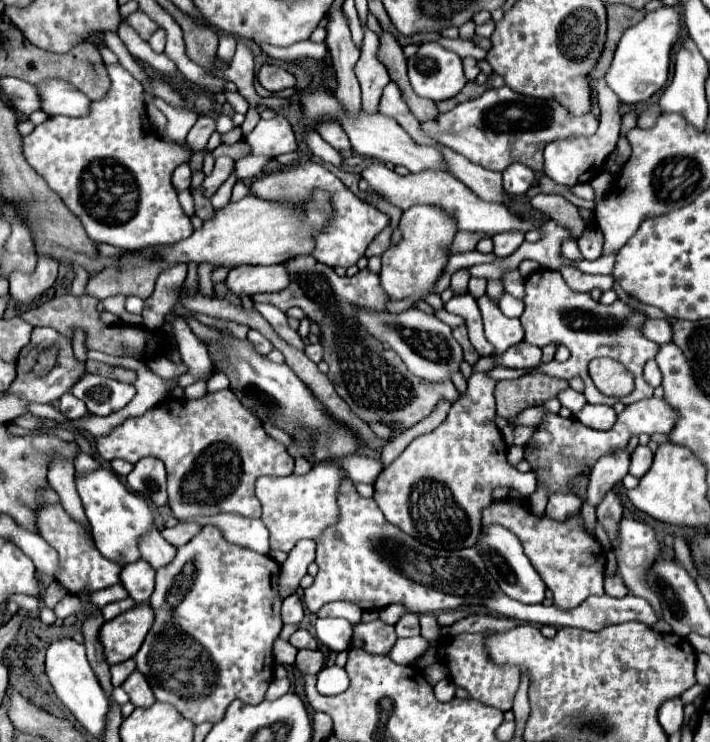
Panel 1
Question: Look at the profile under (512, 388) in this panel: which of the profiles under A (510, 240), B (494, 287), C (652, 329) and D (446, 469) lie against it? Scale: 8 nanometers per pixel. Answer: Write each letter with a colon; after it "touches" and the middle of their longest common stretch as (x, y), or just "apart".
A: apart
B: apart
C: apart
D: touches (494, 397)

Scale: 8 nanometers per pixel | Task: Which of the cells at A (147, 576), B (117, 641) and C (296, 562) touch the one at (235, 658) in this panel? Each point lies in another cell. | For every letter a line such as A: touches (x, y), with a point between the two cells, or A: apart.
A: touches (154, 586)
B: touches (149, 630)
C: touches (277, 583)

